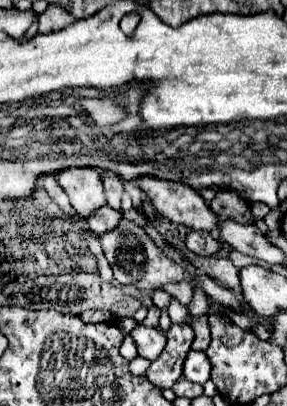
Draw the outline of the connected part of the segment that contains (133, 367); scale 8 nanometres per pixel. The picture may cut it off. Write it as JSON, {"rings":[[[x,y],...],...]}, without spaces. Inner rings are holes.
{"rings":[[[136,356],[134,360],[130,360],[130,372],[132,374],[136,374],[136,376],[144,376],[146,374],[146,368],[150,366],[150,360],[146,360],[146,358],[142,358],[142,356]]]}

